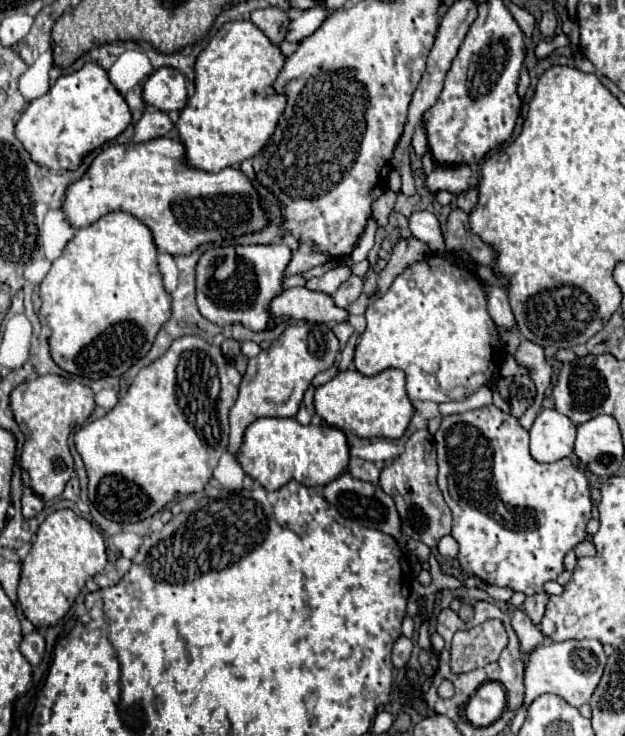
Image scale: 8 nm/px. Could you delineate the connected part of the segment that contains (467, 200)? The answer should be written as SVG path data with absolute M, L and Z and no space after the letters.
M469 189L467 193L457 195L457 207L465 213L471 213L475 209L475 203L477 203L477 189Z

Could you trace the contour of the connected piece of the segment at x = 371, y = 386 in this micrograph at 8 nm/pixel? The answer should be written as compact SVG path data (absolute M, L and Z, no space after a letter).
M357 369L341 371L331 381L317 387L315 411L329 425L351 431L363 439L399 439L415 413L405 393L405 373L401 369L385 369L373 377L367 377Z

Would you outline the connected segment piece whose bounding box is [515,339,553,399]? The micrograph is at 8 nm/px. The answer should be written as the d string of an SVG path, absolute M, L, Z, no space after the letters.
M521 339L521 347L517 349L515 357L521 365L529 369L529 375L537 385L539 399L543 398L547 387L551 385L551 375L553 375L553 369L545 357L543 347L539 347L537 343L531 343L529 339Z

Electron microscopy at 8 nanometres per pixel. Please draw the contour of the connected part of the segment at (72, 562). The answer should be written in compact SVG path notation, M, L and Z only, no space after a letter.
M71 509L51 513L39 527L29 555L23 559L17 599L25 617L39 629L55 625L73 605L87 579L103 573L107 549L103 535Z

